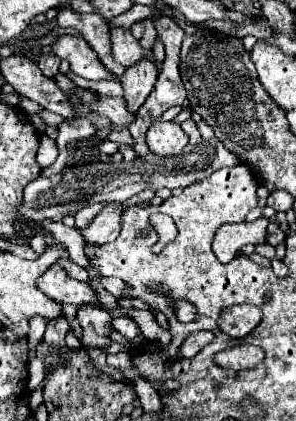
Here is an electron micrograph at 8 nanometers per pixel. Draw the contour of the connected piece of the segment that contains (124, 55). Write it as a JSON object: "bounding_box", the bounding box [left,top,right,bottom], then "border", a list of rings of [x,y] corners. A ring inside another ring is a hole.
{"bounding_box":[110,26,156,66],"border":[[[124,26],[112,28],[110,38],[112,38],[112,54],[114,54],[114,60],[116,62],[120,62],[124,66],[134,66],[140,60],[156,62],[152,50],[142,48],[138,44],[138,40],[130,34],[130,28],[124,28]]]}

